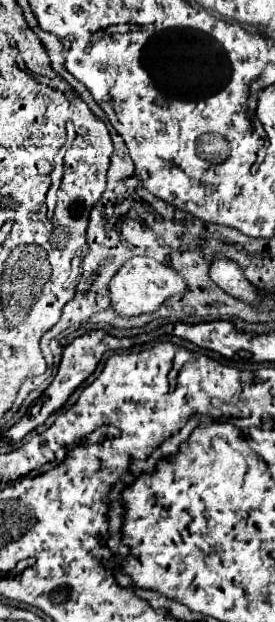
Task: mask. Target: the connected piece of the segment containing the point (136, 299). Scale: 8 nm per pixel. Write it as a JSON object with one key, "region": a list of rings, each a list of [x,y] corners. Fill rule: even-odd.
{"region":[[[132,257],[128,259],[122,269],[112,277],[110,281],[110,297],[112,305],[118,315],[130,317],[130,315],[142,315],[142,313],[152,313],[158,309],[168,297],[176,293],[186,293],[188,285],[186,281],[168,265],[162,265],[154,259],[148,257]]]}

